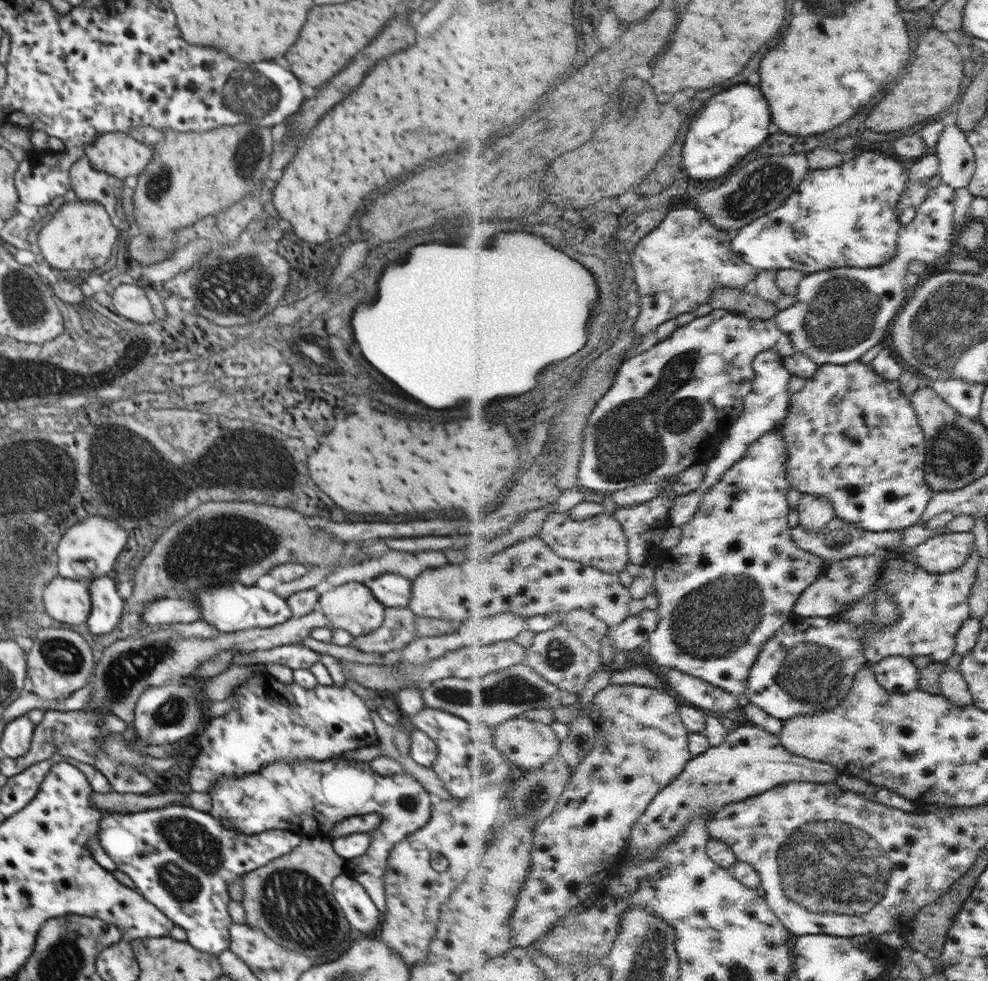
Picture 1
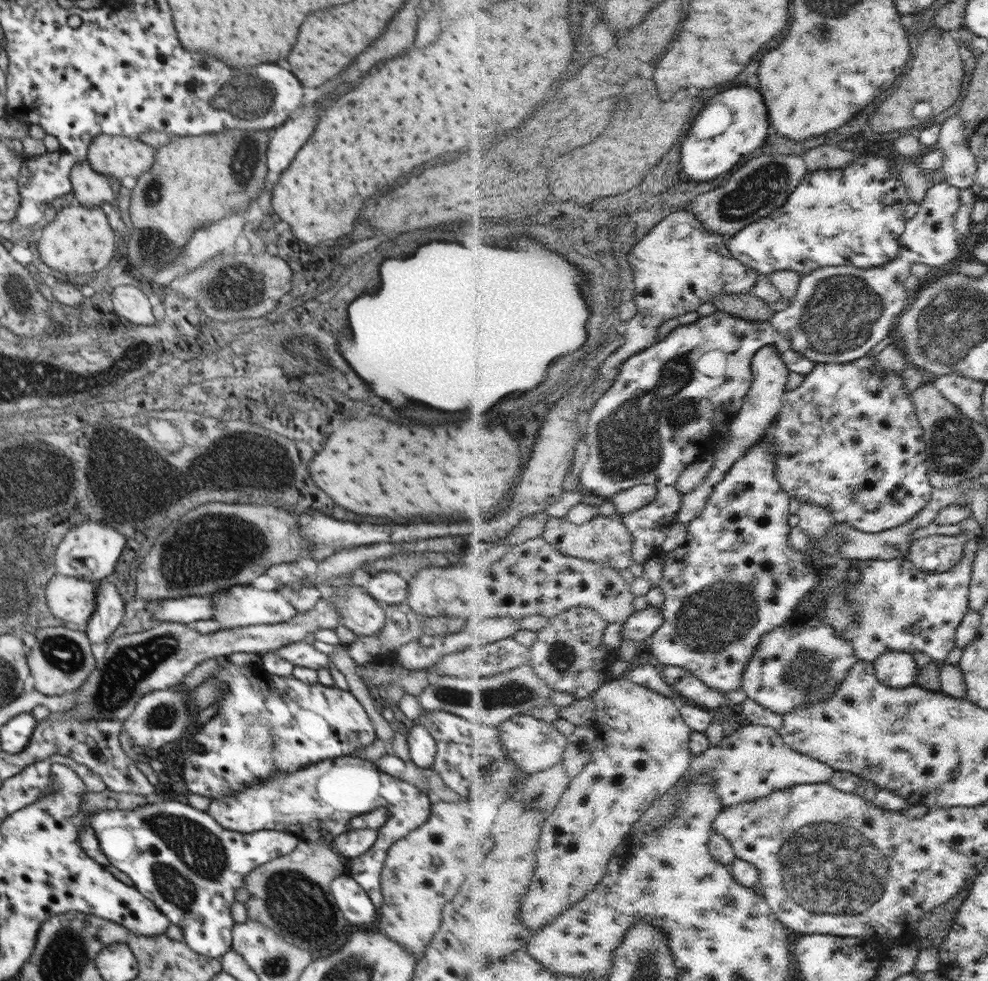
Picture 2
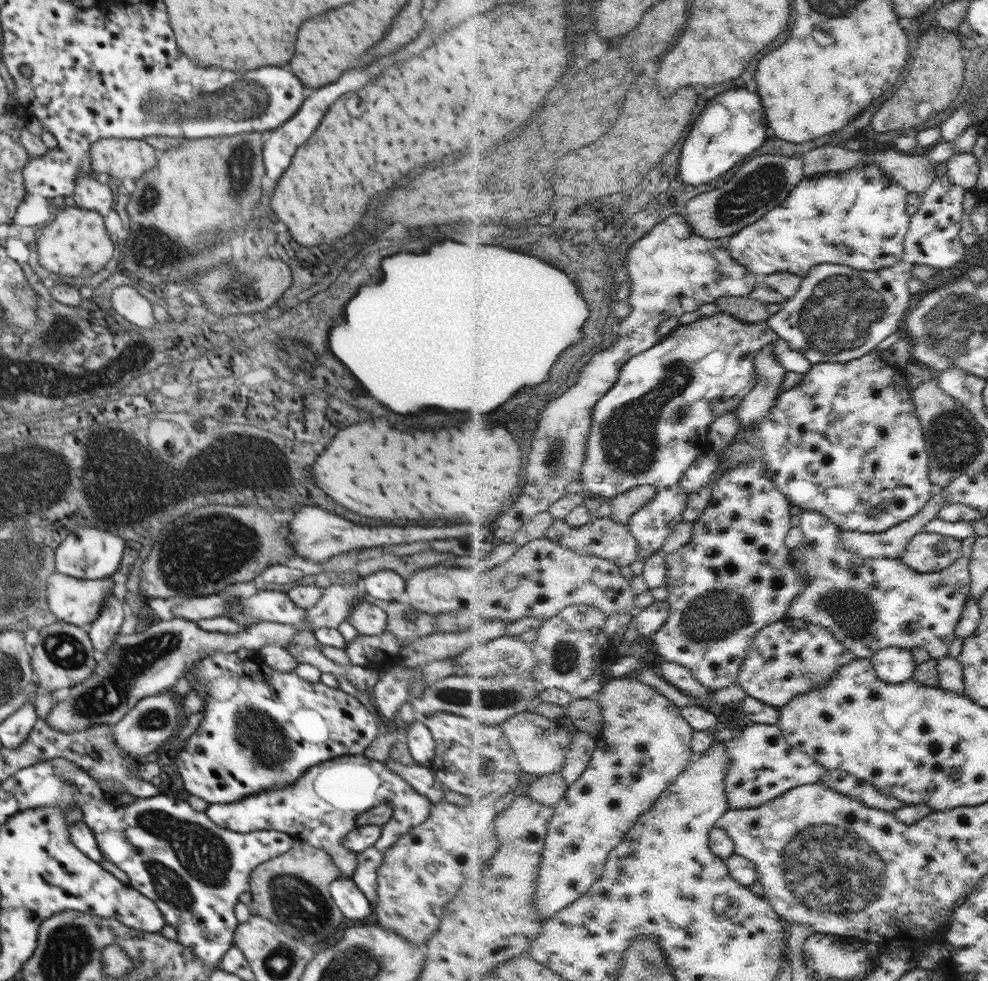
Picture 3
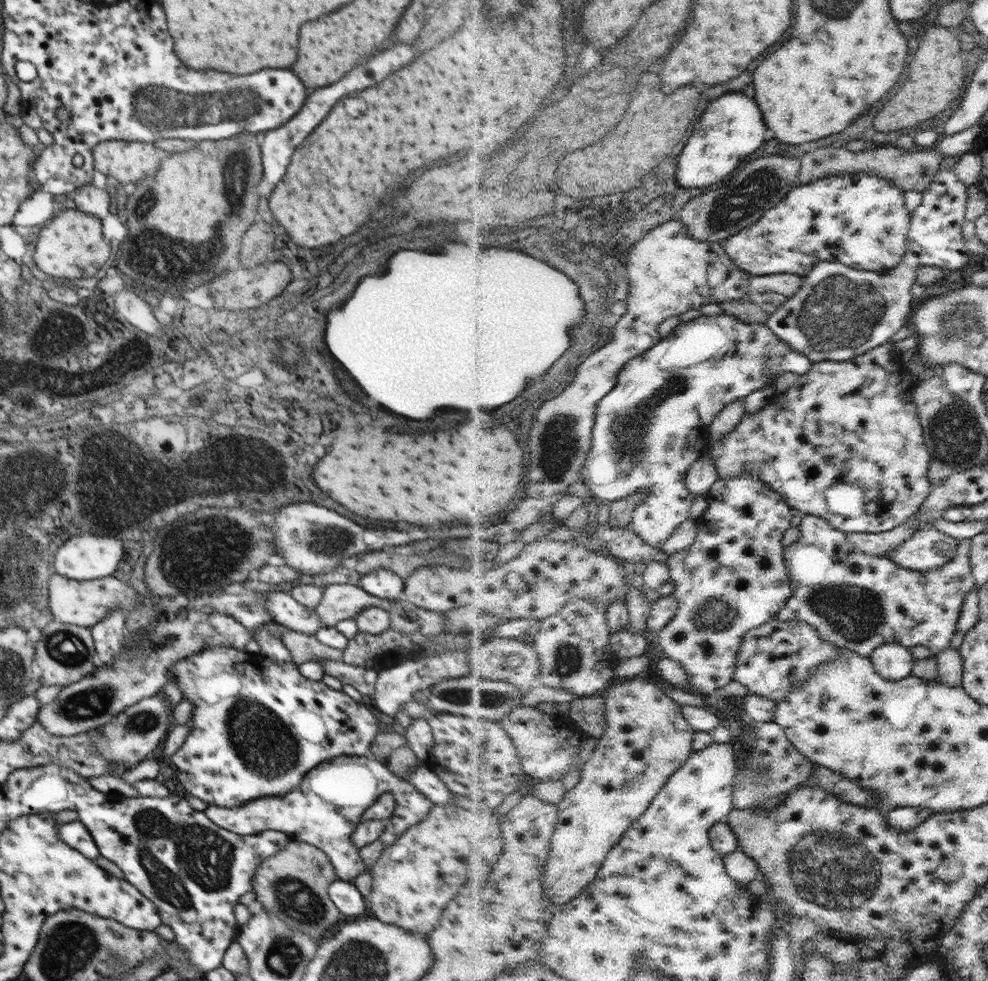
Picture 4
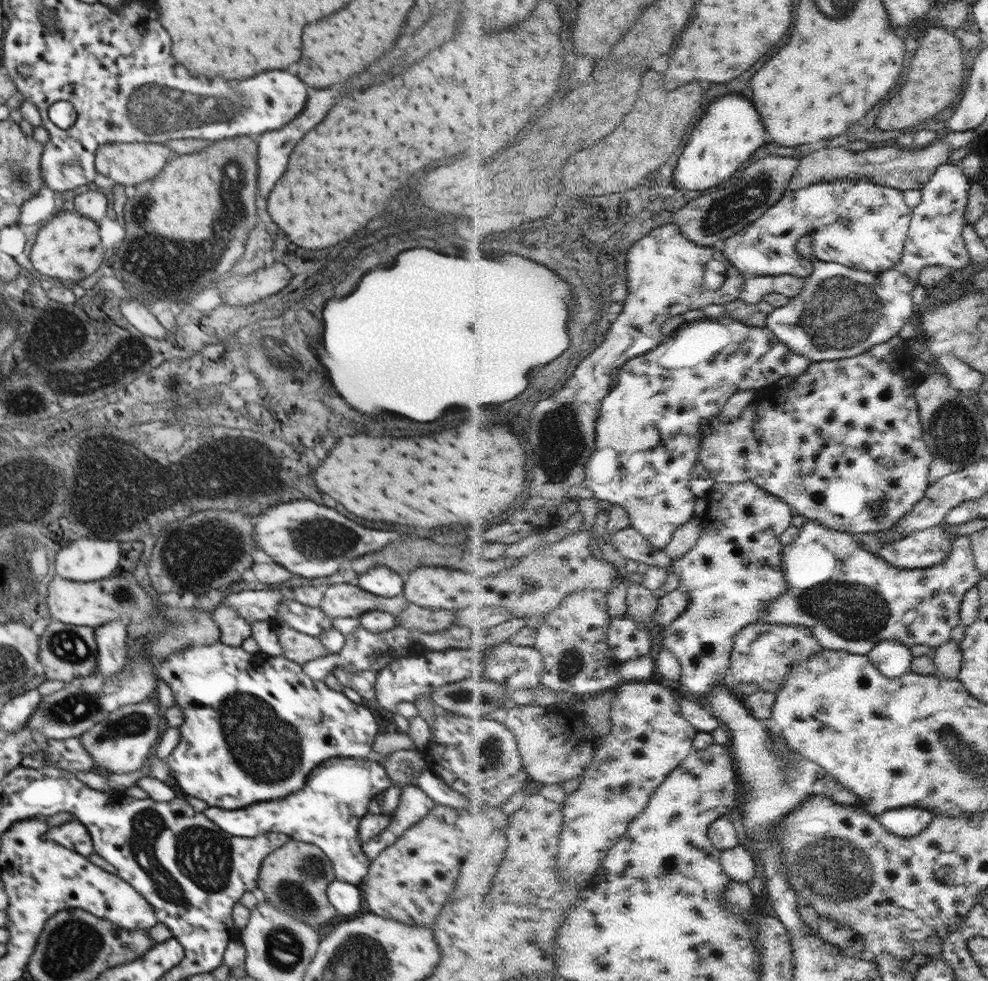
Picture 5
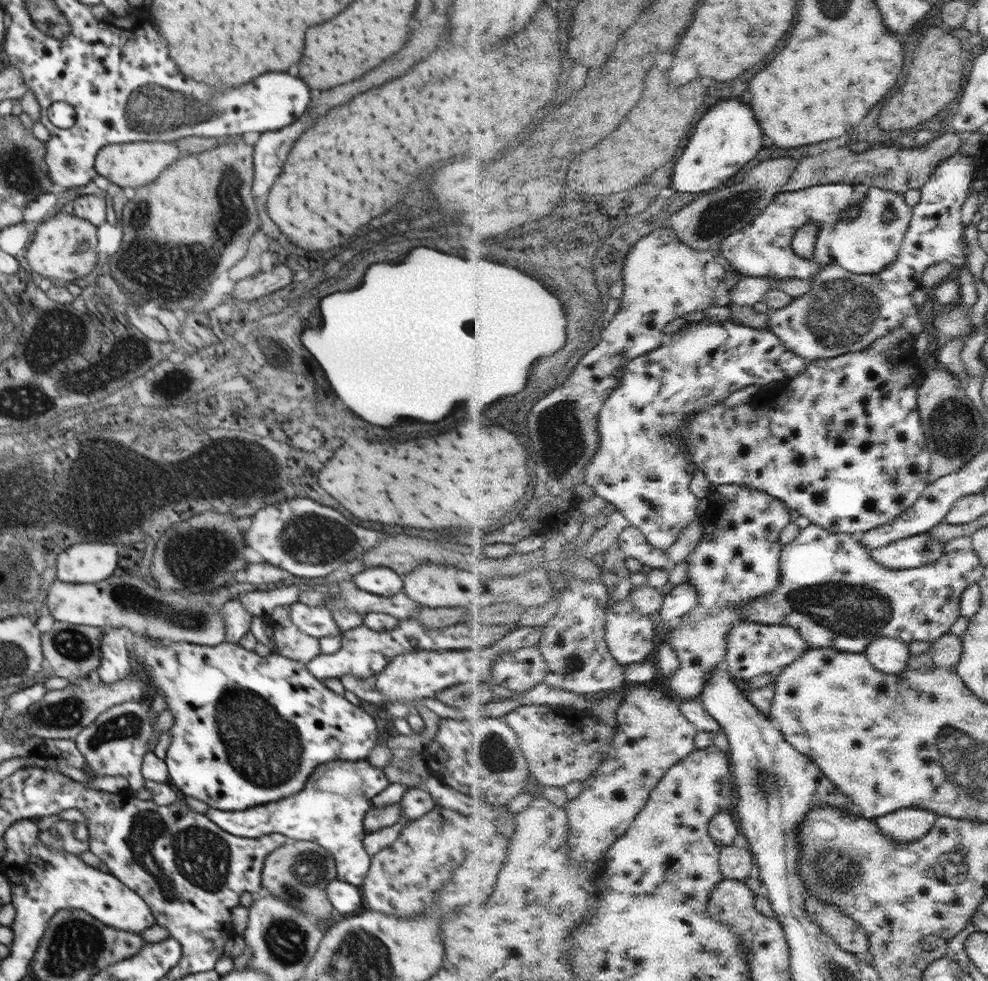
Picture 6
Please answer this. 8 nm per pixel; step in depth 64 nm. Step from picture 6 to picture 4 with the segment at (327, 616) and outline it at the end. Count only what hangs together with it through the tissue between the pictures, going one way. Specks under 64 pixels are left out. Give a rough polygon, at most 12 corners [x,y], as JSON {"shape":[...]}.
{"shape":[[270,591],[264,605],[283,628],[316,635],[325,627],[314,609],[289,593]]}

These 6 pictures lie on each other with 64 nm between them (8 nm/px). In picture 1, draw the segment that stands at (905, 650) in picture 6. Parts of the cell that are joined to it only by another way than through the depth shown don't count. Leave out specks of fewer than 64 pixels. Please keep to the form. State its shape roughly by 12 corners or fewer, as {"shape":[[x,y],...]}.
{"shape":[[906,656],[873,666],[893,694],[918,690],[921,671]]}

